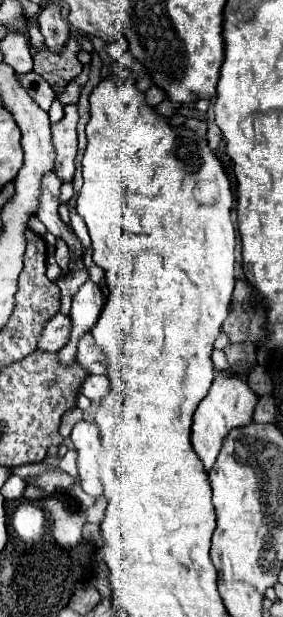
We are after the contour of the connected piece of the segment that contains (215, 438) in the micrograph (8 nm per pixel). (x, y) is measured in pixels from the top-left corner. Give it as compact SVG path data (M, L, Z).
M219 373L207 393L207 397L199 403L195 417L193 417L193 427L191 427L191 445L197 453L197 457L203 461L205 471L209 471L215 465L215 459L221 451L223 439L229 435L231 429L235 427L245 427L251 423L253 409L257 405L257 395L249 389L245 379L237 377L227 377L225 373Z

